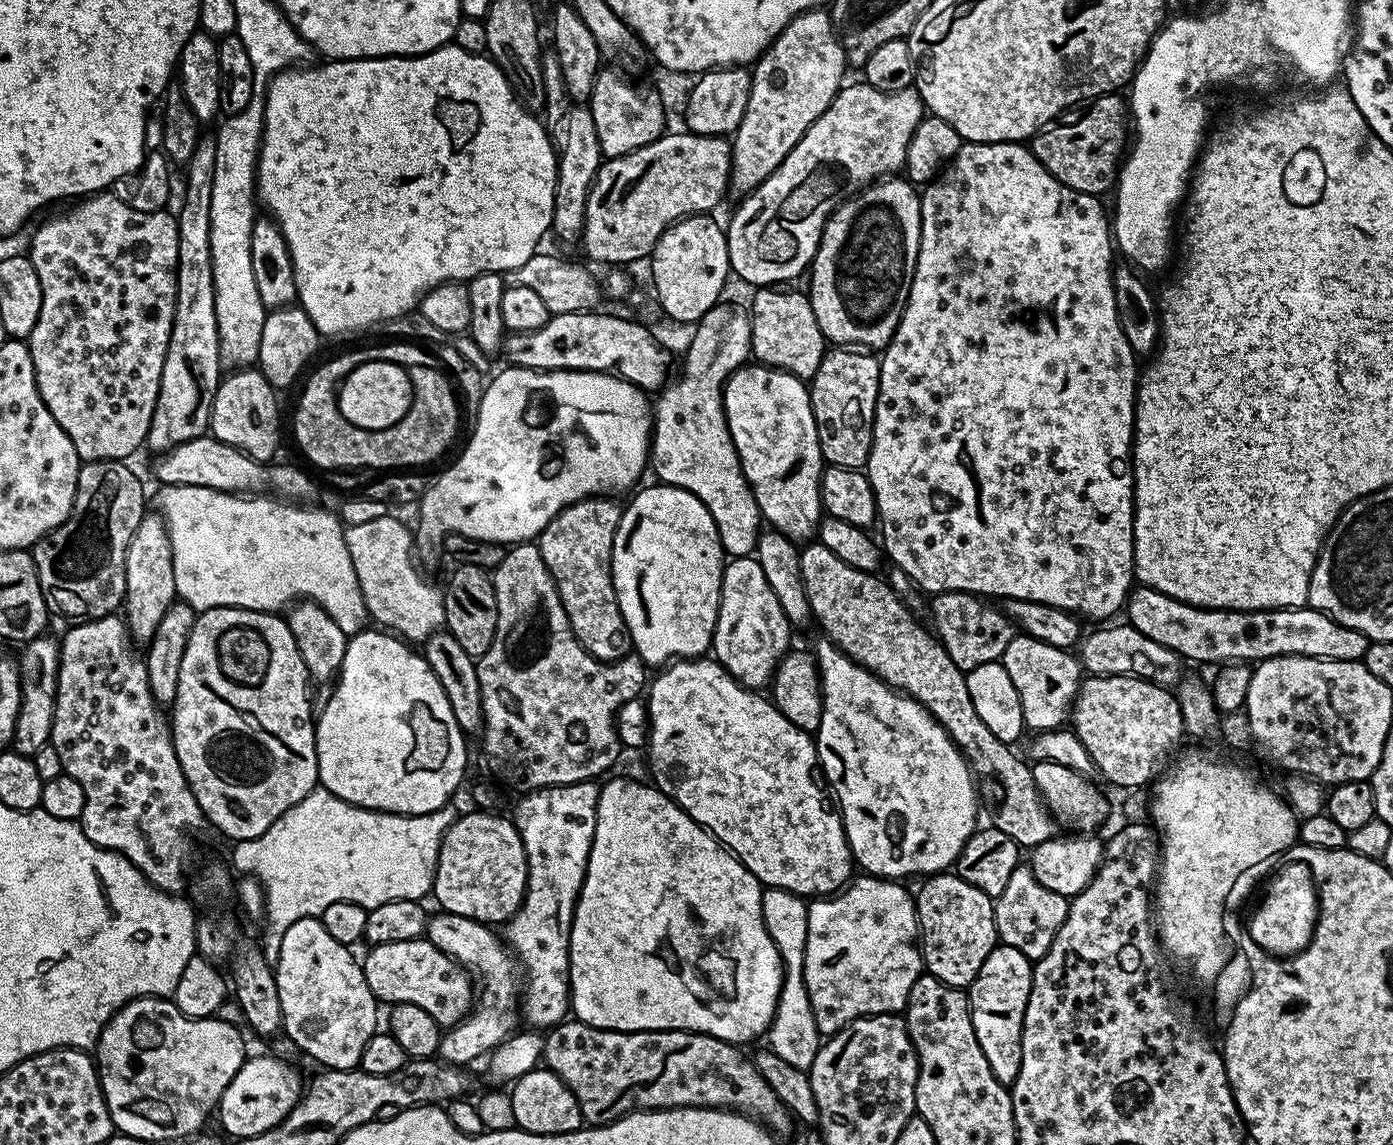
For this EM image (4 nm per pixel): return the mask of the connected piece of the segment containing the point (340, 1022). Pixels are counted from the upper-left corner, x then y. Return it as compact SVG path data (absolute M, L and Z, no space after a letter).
M307 916L298 922L294 922L290 926L290 930L286 930L286 934L282 938L280 949L278 950L278 962L274 966L276 985L278 986L278 1002L282 1002L282 1018L284 1019L282 1025L283 1035L288 1035L306 1055L313 1056L320 1063L320 1066L337 1072L347 1072L355 1069L362 1058L362 1050L366 1050L370 1038L377 1035L378 1032L378 1028L376 1028L376 1007L378 1007L378 1001L366 982L361 961L359 959L355 960L352 957L352 952L353 949L349 945L337 942L335 938L330 938L330 933L326 931L326 926L322 926L320 919L314 916Z

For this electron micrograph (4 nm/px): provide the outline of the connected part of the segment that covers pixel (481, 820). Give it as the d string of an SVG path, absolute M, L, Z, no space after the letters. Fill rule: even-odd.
M471 810L457 815L438 850L431 895L450 914L489 926L507 925L520 909L528 885L528 863L515 823L492 810Z

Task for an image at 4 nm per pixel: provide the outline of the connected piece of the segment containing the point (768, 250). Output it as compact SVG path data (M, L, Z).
M863 82L850 84L841 87L836 93L832 105L814 121L810 130L806 130L794 150L786 154L782 166L778 166L778 170L774 170L770 178L766 178L753 192L741 199L744 201L737 206L732 221L726 224L728 263L731 271L735 275L737 272L746 283L756 284L755 286L780 286L783 285L783 280L792 280L800 275L803 277L818 251L818 242L822 238L826 222L832 219L842 201L855 197L860 189L868 187L877 178L891 177L905 167L908 143L911 142L915 128L926 116L920 93L915 87L883 92Z

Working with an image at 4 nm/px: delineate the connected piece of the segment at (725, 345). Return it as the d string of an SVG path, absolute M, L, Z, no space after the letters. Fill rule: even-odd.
M721 302L698 321L694 331L696 333L693 334L692 341L688 344L688 353L684 356L680 381L677 384L669 383L654 400L650 468L651 471L656 471L655 479L659 483L685 488L702 502L702 506L706 506L706 510L710 510L710 518L714 518L720 544L729 557L750 556L755 553L762 531L762 517L752 488L744 477L734 442L730 438L722 389L728 377L737 368L749 363L752 356L752 317L745 309L743 312L732 304Z

